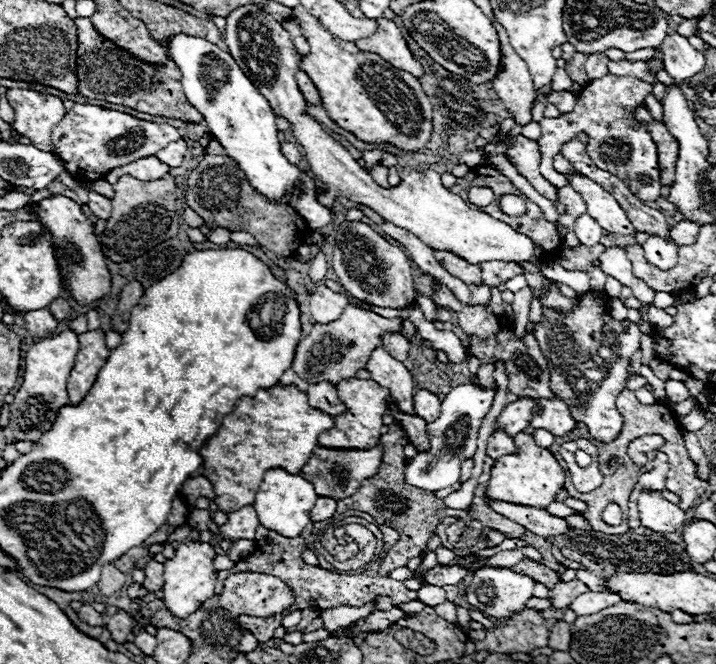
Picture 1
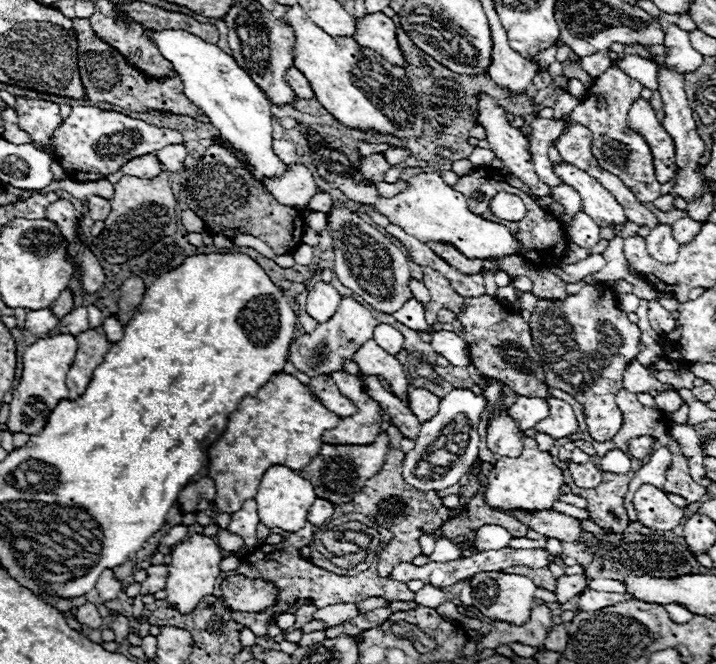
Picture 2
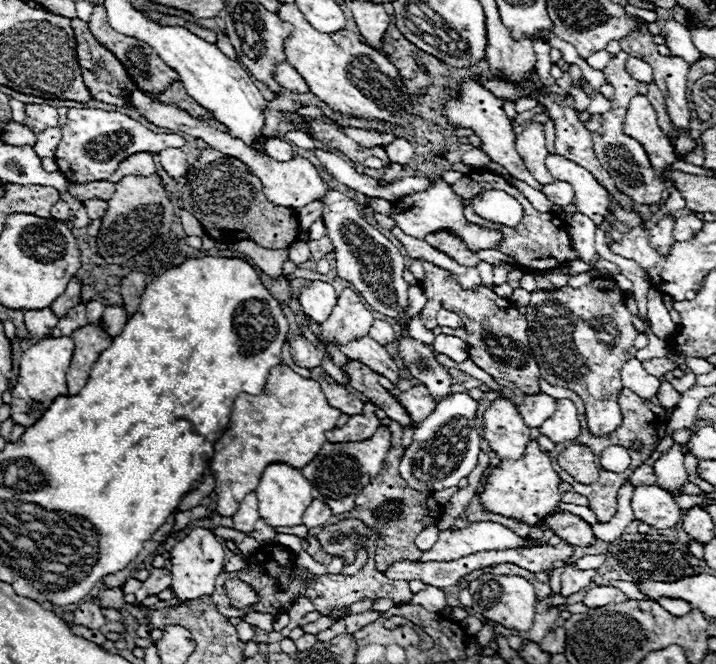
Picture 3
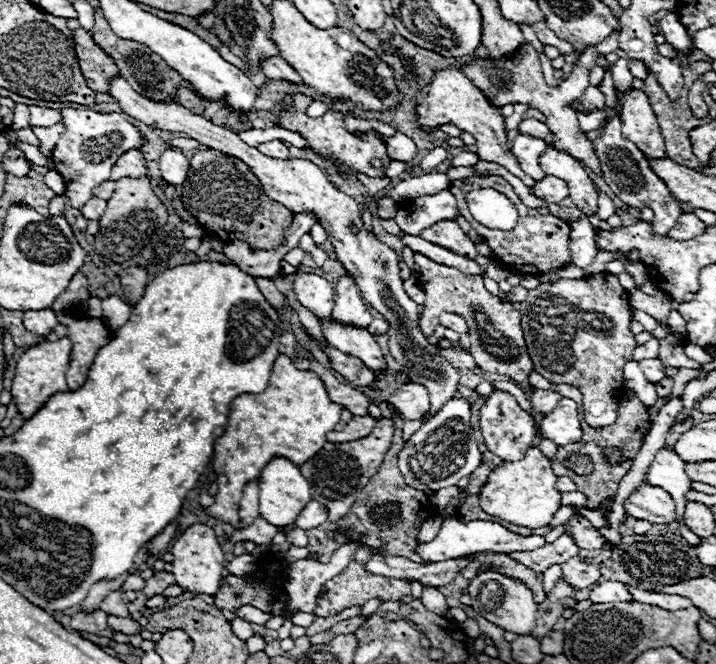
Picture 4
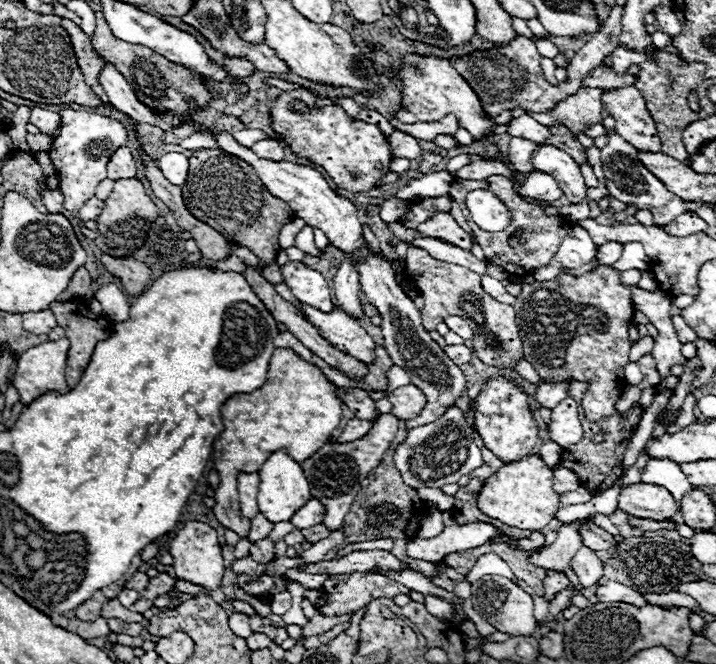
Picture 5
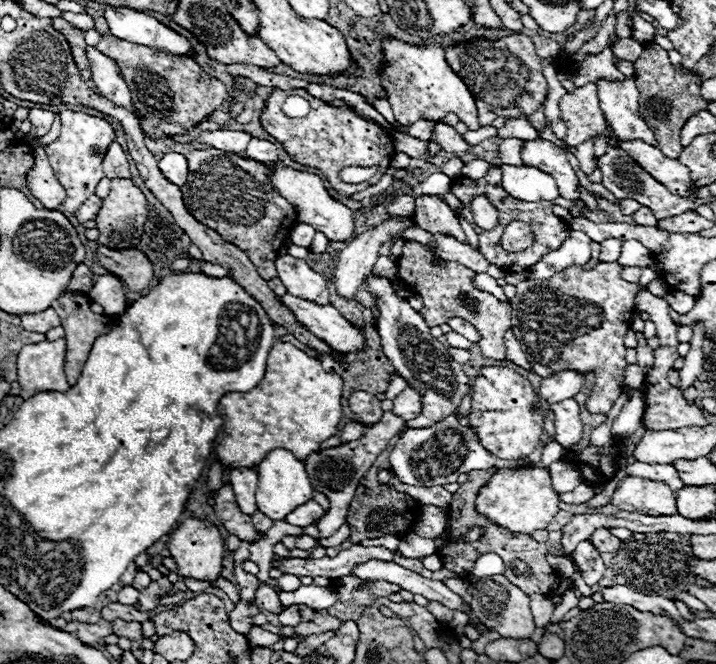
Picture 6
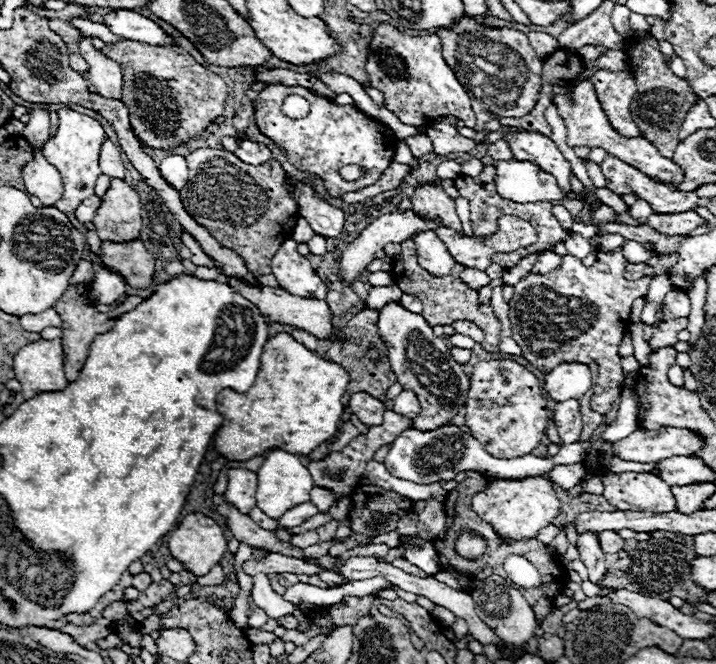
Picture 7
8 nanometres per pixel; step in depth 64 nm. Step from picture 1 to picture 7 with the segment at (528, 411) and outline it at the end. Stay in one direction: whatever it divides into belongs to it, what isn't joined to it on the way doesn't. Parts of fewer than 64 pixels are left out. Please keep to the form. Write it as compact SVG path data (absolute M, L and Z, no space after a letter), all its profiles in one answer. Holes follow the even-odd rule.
M564 364L556 366L550 374L546 374L544 390L550 400L562 402L566 398L578 400L592 386L590 368L582 364Z

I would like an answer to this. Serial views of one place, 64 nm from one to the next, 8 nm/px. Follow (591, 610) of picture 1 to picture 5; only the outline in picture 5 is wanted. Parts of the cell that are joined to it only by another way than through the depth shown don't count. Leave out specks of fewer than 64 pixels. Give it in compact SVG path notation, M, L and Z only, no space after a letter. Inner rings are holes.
M612 580L598 586L596 598L598 598L598 602L628 602L628 604L636 604L636 606L646 604L646 600L638 592L634 592L632 588L620 584L620 582L612 582Z

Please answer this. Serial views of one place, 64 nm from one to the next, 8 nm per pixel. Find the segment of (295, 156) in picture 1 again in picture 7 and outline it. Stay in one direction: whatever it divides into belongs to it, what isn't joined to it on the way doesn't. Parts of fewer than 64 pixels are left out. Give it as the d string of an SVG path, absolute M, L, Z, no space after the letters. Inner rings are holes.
M242 140L240 148L234 154L246 164L258 164L272 158L272 150L266 144L260 144L254 140Z

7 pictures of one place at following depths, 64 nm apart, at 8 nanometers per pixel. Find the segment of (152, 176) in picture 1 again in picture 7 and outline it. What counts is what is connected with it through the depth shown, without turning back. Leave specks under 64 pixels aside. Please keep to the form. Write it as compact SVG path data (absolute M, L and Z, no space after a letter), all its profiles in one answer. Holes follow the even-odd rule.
M106 140L102 146L100 166L102 166L102 174L106 174L110 178L124 178L124 162L122 162L120 150L110 140Z

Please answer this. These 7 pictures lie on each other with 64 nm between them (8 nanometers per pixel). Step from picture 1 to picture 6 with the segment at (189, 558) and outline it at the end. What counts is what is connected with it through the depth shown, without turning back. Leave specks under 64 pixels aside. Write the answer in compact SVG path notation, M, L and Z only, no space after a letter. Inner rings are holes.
M188 518L180 524L178 530L172 532L170 542L168 542L170 554L174 562L178 564L178 574L184 578L194 578L194 580L206 580L206 582L216 582L222 574L222 558L224 558L224 540L218 532L218 528L212 522Z

